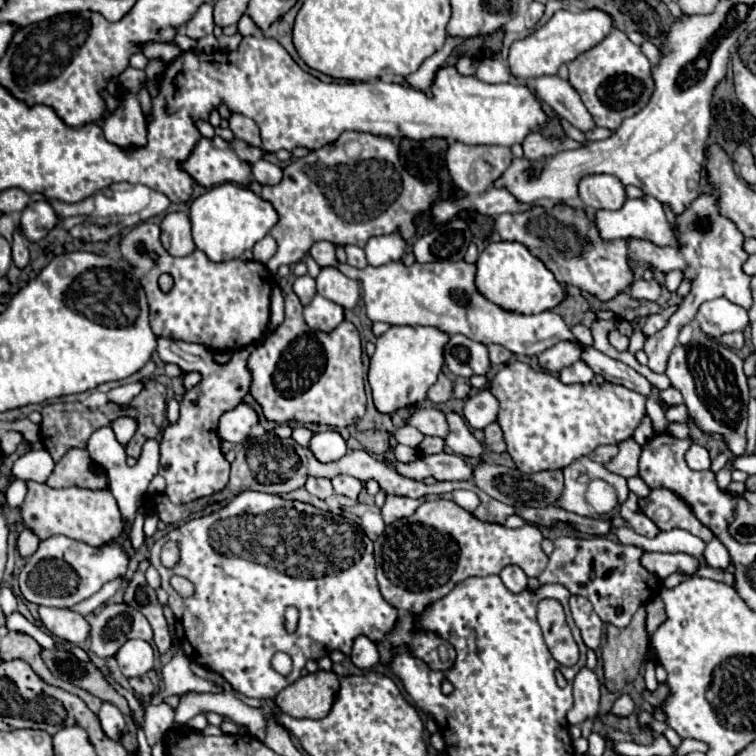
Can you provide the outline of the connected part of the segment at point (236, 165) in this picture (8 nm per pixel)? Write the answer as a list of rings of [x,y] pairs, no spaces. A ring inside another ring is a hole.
[[[214,136],[214,138],[200,138],[200,142],[196,142],[196,150],[192,150],[192,154],[184,162],[180,162],[180,168],[184,172],[188,172],[194,178],[194,182],[204,188],[224,184],[224,182],[248,186],[254,180],[252,164],[262,160],[264,156],[266,156],[266,150],[262,146],[248,146],[248,142],[244,142],[240,138],[226,142],[220,136]]]

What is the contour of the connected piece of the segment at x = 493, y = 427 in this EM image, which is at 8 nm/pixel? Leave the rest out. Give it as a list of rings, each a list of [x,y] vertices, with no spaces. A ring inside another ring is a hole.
[[[492,422],[484,428],[484,434],[486,434],[486,446],[490,450],[494,450],[496,454],[504,452],[506,450],[506,442],[504,442],[504,436],[502,436],[502,430],[500,430],[500,424],[498,422]]]

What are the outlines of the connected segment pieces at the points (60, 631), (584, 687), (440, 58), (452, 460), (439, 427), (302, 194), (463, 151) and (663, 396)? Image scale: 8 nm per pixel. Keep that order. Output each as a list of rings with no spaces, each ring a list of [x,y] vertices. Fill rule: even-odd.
[[[40,606],[38,608],[38,616],[42,626],[56,638],[66,640],[70,644],[82,644],[88,634],[90,634],[90,626],[88,622],[66,608],[48,608],[48,606]]]
[[[586,666],[574,680],[574,706],[568,712],[568,724],[582,724],[584,720],[596,720],[600,714],[600,682]]]
[[[448,38],[446,44],[444,44],[444,48],[442,48],[440,52],[436,52],[436,54],[430,56],[428,60],[424,60],[424,64],[422,64],[416,72],[404,76],[404,80],[406,80],[412,88],[416,88],[416,90],[428,90],[428,88],[432,86],[432,78],[436,76],[436,70],[444,64],[444,60],[450,56],[452,48],[454,48],[456,44],[460,44],[460,42],[462,42],[462,38]]]
[[[420,454],[416,462],[402,464],[394,462],[392,468],[406,478],[424,480],[426,476],[434,476],[436,480],[472,480],[472,466],[458,454]]]
[[[414,408],[410,424],[418,428],[424,436],[440,436],[446,438],[450,428],[446,416],[436,408]]]
[[[342,132],[336,142],[290,162],[284,168],[284,180],[276,186],[262,186],[260,196],[272,202],[278,214],[278,222],[270,230],[270,236],[278,242],[278,252],[266,264],[276,274],[280,264],[300,262],[310,246],[320,240],[328,240],[334,246],[354,244],[364,248],[372,236],[394,230],[412,240],[416,234],[414,218],[430,210],[438,198],[438,182],[424,184],[410,176],[402,168],[398,148],[390,138]]]
[[[452,142],[448,146],[446,170],[464,194],[482,194],[510,166],[512,152],[506,146],[468,146]]]
[[[668,388],[668,390],[662,390],[660,392],[660,402],[666,404],[666,406],[678,406],[683,403],[683,397],[676,388]]]

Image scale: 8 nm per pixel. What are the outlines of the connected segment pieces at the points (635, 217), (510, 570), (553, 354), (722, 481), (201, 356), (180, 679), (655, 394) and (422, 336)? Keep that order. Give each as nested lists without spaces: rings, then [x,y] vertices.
[[[642,196],[636,200],[626,200],[624,206],[616,211],[596,211],[596,224],[600,230],[600,236],[604,240],[616,240],[616,238],[640,238],[648,240],[656,246],[680,246],[680,240],[676,238],[674,228],[668,224],[662,204],[652,196]]]
[[[506,566],[506,568],[500,572],[500,578],[502,578],[504,586],[506,586],[510,592],[514,592],[514,594],[522,592],[522,590],[526,588],[526,584],[528,584],[528,576],[526,576],[518,566]]]
[[[558,342],[538,356],[538,364],[550,374],[558,374],[564,366],[572,366],[572,362],[580,360],[580,350],[580,342]]]
[[[730,456],[730,460],[726,462],[726,466],[716,474],[716,480],[718,480],[718,486],[724,490],[728,484],[730,484],[730,474],[732,474],[732,462],[734,462],[734,456]]]
[[[158,338],[158,354],[160,354],[162,362],[174,362],[184,372],[200,372],[202,374],[202,382],[184,394],[184,400],[180,404],[180,420],[176,424],[166,426],[164,432],[162,432],[162,442],[160,442],[160,474],[166,478],[166,494],[168,494],[168,498],[174,504],[192,502],[196,498],[220,492],[226,486],[226,482],[228,482],[230,464],[224,458],[222,450],[220,450],[220,438],[218,438],[216,426],[218,426],[220,416],[224,412],[228,412],[228,410],[234,410],[242,402],[242,398],[248,394],[250,372],[246,368],[246,360],[250,356],[250,350],[254,350],[254,346],[240,348],[240,350],[236,350],[232,354],[232,362],[228,362],[228,364],[216,364],[214,356],[210,354],[210,350],[206,346],[202,346],[202,344],[190,344],[190,342],[182,342],[182,340]]]
[[[164,606],[164,616],[174,640],[174,656],[172,660],[162,668],[162,680],[164,680],[164,690],[162,694],[155,695],[151,698],[151,703],[158,705],[172,694],[186,694],[186,692],[220,692],[222,688],[212,686],[208,680],[198,678],[192,674],[190,670],[190,660],[186,658],[186,654],[180,650],[180,642],[176,636],[176,620],[174,614],[168,606]]]
[[[652,386],[651,396],[647,399],[646,410],[651,418],[653,430],[655,433],[663,433],[667,430],[669,422],[665,417],[664,411],[659,406],[657,399],[659,397],[659,390]]]
[[[390,326],[390,330],[376,340],[376,352],[370,358],[368,384],[376,410],[394,414],[400,408],[414,408],[426,400],[426,392],[436,382],[444,364],[446,342],[448,336],[434,326]]]

